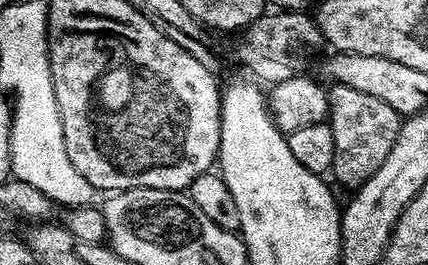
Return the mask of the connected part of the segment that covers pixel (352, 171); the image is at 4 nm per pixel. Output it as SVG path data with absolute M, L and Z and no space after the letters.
M333 83L331 87L327 89L327 93L328 119L326 124L334 138L334 158L332 159L330 172L332 176L337 172L340 172L340 177L335 180L337 185L342 186L345 180L348 180L348 183L346 183L344 188L348 190L356 190L360 186L357 184L356 180L361 184L364 184L370 178L368 172L372 173L372 175L375 174L375 172L372 171L372 168L378 170L376 164L382 166L380 160L386 161L384 152L390 153L388 144L394 146L395 142L392 141L392 136L398 138L402 117L400 113L392 116L392 107L390 107L386 102L382 102L378 98L374 98L362 90L354 90L351 86Z

